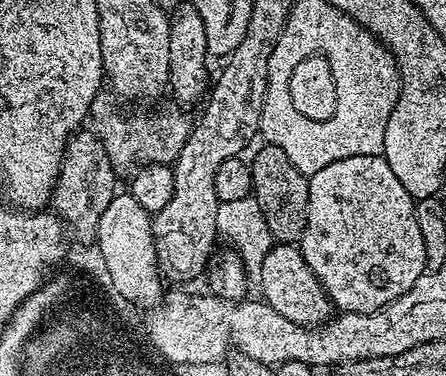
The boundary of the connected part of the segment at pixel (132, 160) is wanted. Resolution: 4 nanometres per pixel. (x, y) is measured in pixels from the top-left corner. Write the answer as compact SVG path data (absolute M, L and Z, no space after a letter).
M98 93L90 104L86 119L92 133L102 140L102 148L106 148L112 167L117 172L132 172L142 166L175 163L178 152L182 152L182 144L186 144L188 133L193 128L190 118L188 122L184 115L187 113L172 100L153 110L123 110L119 105L123 106L111 93Z

